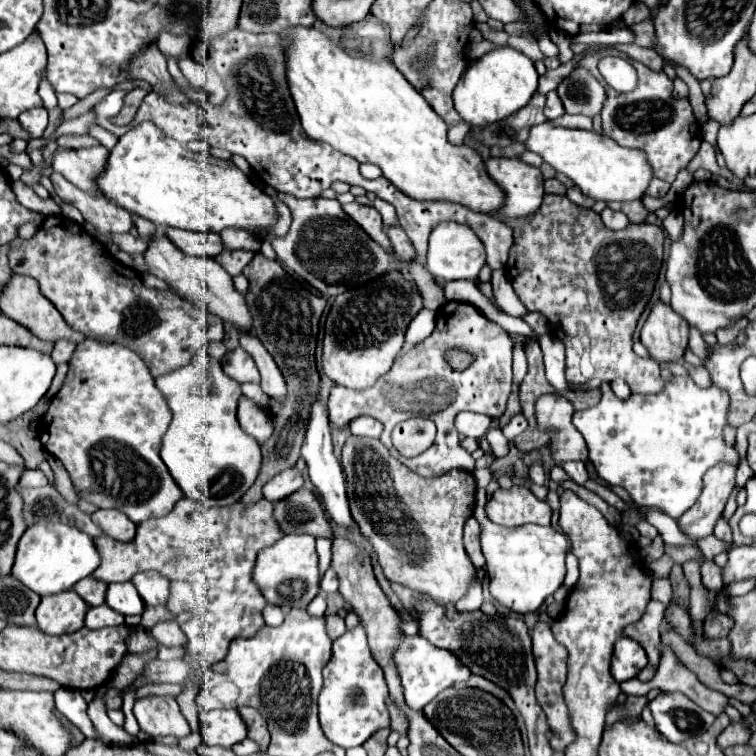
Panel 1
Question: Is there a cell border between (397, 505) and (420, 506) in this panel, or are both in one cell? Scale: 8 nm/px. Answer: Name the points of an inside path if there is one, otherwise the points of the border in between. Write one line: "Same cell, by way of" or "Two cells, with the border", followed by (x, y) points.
Same cell, by way of (409, 507)

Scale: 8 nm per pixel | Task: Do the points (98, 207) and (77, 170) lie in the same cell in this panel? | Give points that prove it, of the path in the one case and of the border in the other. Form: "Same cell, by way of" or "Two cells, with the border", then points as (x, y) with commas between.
Two cells, with the border (55, 172), (62, 174), (68, 182), (74, 184), (82, 192), (86, 192), (90, 196), (105, 197)

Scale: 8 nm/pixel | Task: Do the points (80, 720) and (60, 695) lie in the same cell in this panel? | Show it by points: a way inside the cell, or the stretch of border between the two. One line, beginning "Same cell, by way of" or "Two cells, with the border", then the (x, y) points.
Same cell, by way of (69, 708)

